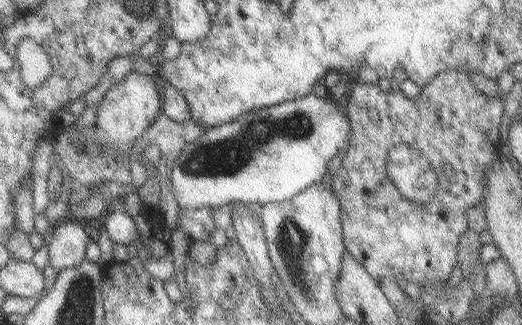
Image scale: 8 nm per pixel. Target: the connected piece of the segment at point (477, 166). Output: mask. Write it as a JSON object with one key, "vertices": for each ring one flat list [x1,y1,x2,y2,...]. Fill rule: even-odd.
{"vertices":[[465,68,457,70,446,70,441,74,435,75,435,78,432,78,425,86,421,89,421,92,418,96,414,98,407,98,402,93,402,91,387,91,383,92,376,84,374,83,358,83,353,82,351,86,351,95,347,98,349,104,345,108,346,115,350,120,350,129,352,134,350,134,350,144,346,149,346,154,342,160,341,167,332,175,332,182,329,185,331,191,335,193,337,201,341,206,341,221,342,221,342,236,344,240,344,246,346,251,375,279,379,282,385,279,392,279,400,284,405,284,407,282,419,282,421,286,426,286,427,284,432,284,432,282,446,282,455,266,458,262,458,247,459,240,461,236,465,234,468,230,467,225,467,210,475,206,475,204,482,203,483,197,485,196,485,190,482,188,482,178,484,177,484,170,494,161,494,158,499,154,500,150,500,135,499,135,499,124,501,124,501,119,503,118,504,113,504,102,502,99,497,97,487,96,481,94,477,88,474,87,474,84,470,81,469,70],[369,108,377,110,379,114,379,122,375,123,371,116,369,116],[400,142,408,144,411,148,418,150,425,158,428,160,428,163,431,165,431,168,434,169,434,173,437,175,437,192,433,194,433,198,426,202,425,204,415,204,411,200,407,200,401,196,397,191,397,187,391,182,391,179,388,178,386,173,386,164,388,159,388,152,392,146,397,146],[443,164,449,164,453,170,455,170,455,178,447,178,443,173]]}

